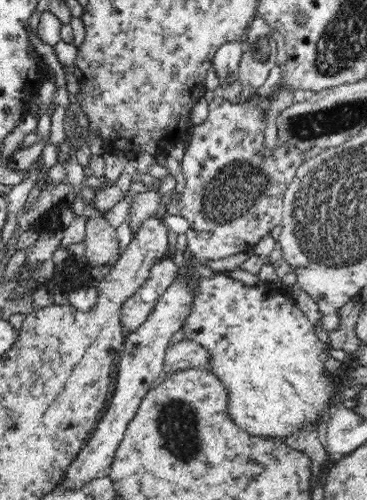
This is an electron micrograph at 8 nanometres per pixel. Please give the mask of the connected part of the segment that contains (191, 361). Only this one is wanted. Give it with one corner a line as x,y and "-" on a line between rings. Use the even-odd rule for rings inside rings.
181,340
167,348
163,370
166,373
181,370
204,367
207,361
211,361
211,354
207,348
193,340

